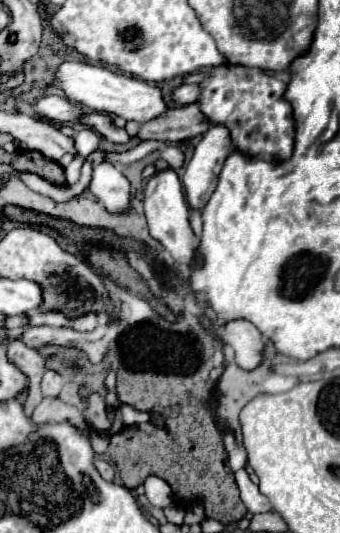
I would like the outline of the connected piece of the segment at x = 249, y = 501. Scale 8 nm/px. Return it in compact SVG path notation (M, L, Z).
M244 468L236 470L234 476L236 476L236 484L238 484L238 488L240 488L240 498L242 498L244 506L248 508L248 512L252 512L252 514L260 514L260 512L268 512L268 510L272 510L268 498L260 494L258 486L250 480L250 476L248 476L248 472L246 472Z

